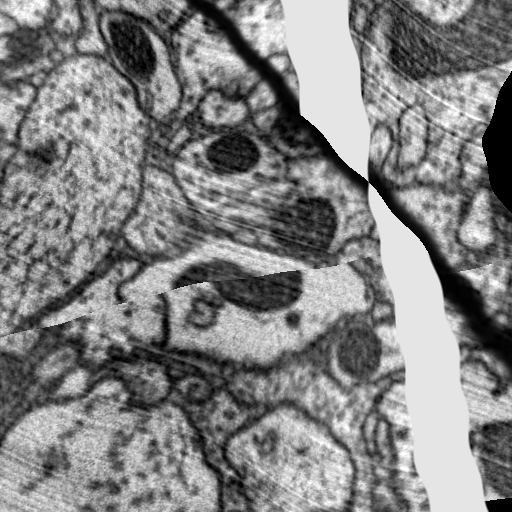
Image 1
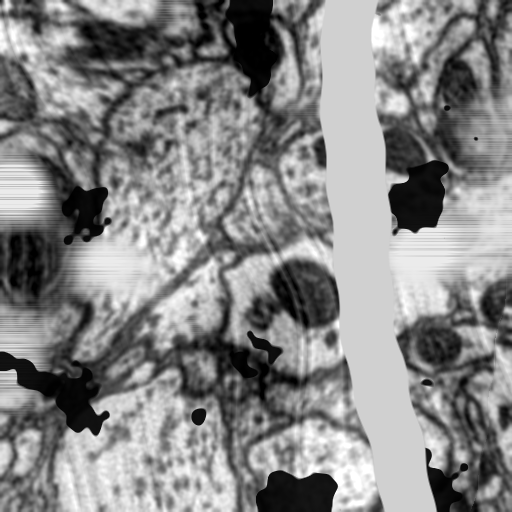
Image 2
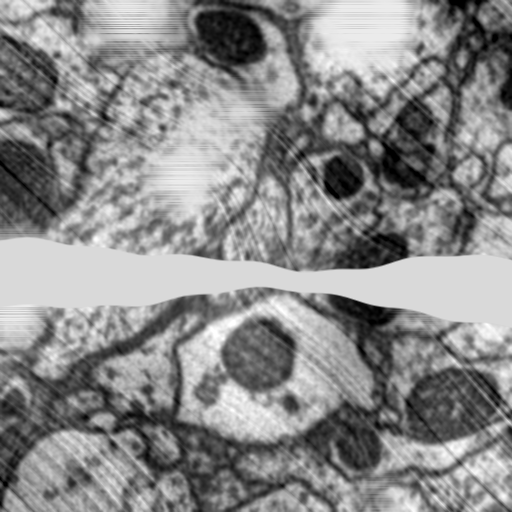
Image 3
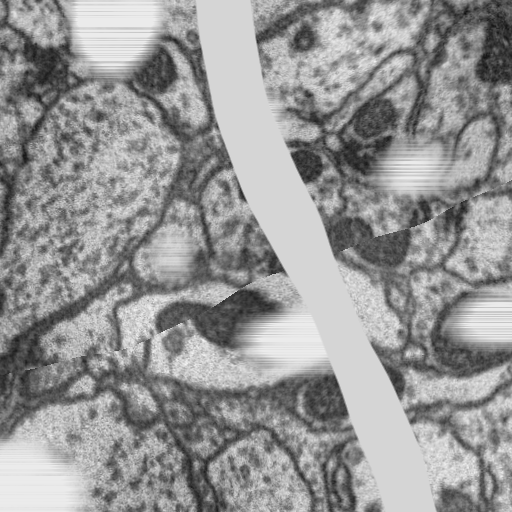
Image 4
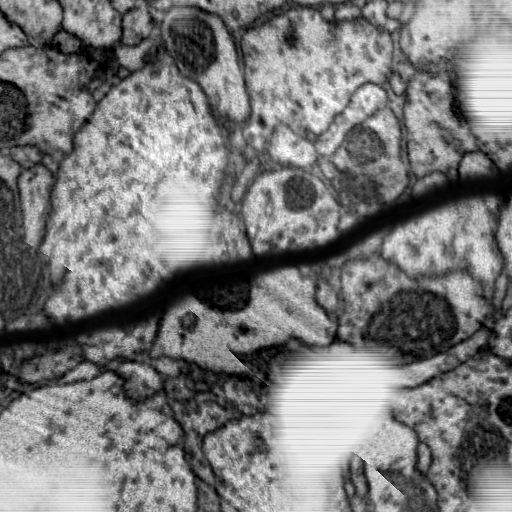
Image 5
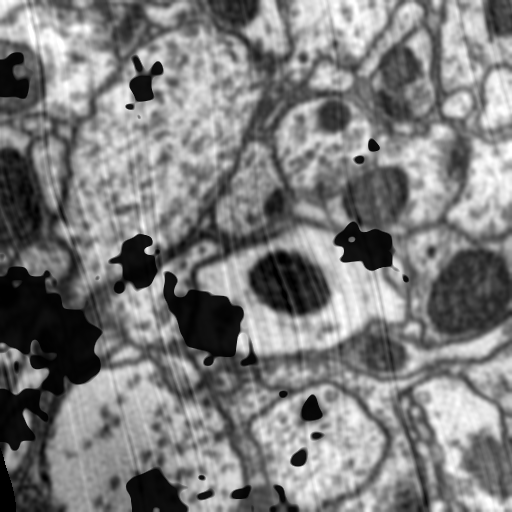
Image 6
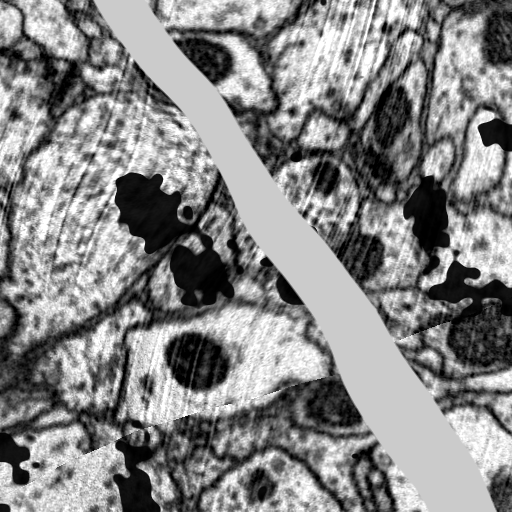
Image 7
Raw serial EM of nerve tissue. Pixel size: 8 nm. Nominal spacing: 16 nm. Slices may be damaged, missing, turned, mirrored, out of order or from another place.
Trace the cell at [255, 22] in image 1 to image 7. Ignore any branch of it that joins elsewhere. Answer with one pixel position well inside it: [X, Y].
[338, 48]

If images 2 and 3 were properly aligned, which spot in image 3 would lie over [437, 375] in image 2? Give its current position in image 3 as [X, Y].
[355, 482]

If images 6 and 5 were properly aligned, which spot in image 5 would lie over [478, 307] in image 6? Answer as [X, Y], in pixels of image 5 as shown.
[420, 338]

